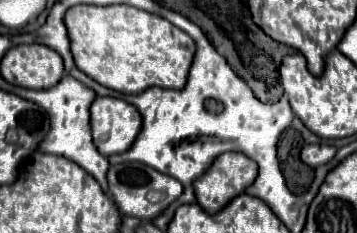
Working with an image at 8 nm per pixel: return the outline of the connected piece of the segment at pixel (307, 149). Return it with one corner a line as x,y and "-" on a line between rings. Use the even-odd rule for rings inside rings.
314,143
314,145
304,145
302,147
300,159
310,167
318,167
322,163
328,163
334,157
334,153
336,153
336,147
332,147
332,145
322,145
320,147
318,143

